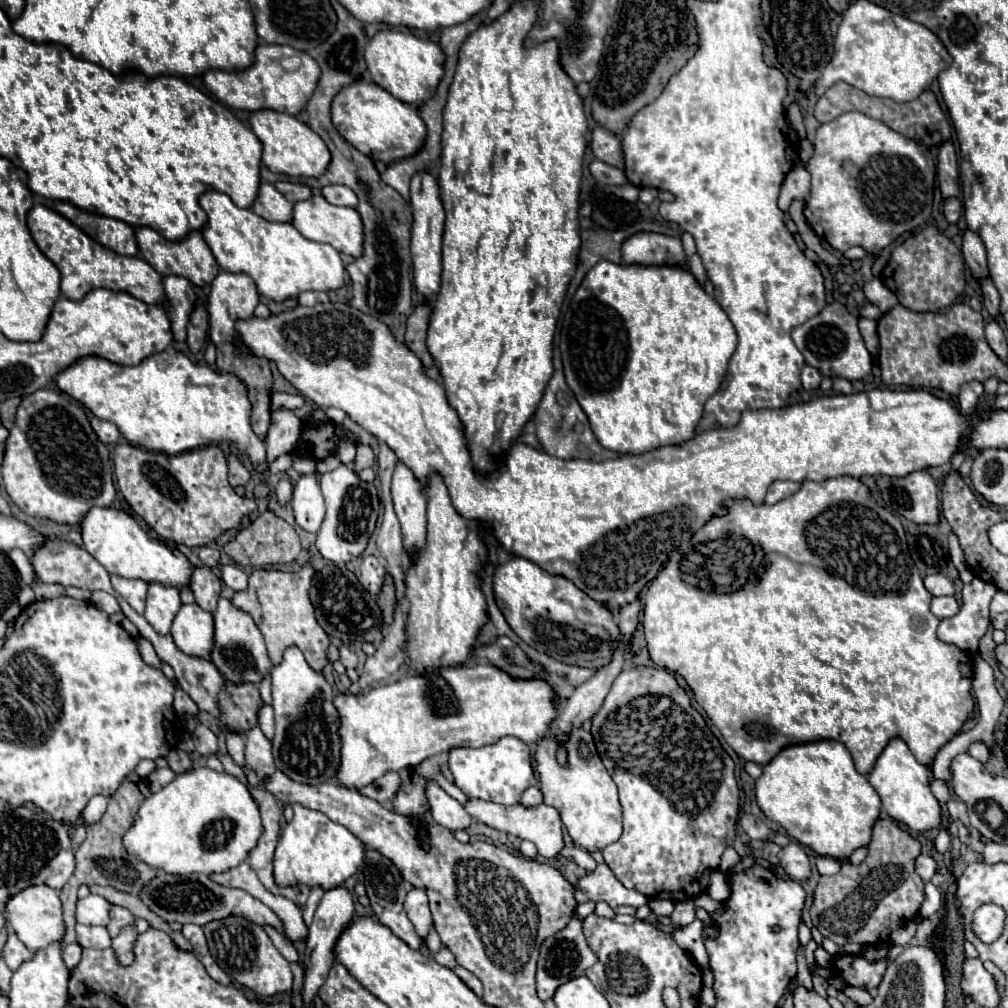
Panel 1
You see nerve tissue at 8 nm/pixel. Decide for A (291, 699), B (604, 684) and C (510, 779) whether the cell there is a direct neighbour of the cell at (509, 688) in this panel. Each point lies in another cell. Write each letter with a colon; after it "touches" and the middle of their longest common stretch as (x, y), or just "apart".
A: touches (338, 735)
B: touches (555, 719)
C: touches (491, 743)

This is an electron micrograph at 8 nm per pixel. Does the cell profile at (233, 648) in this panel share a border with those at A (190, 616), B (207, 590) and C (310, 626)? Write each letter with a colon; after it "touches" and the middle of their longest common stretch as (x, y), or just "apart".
A: touches (213, 638)
B: touches (216, 606)
C: touches (256, 627)

